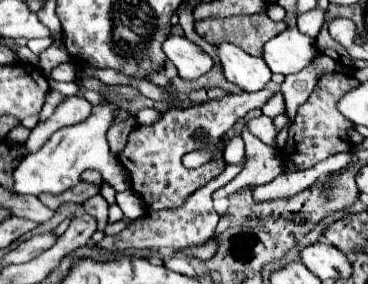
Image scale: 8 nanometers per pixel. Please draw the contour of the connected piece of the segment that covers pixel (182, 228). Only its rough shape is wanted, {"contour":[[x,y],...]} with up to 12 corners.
{"contour":[[214,177],[174,211],[148,211],[98,249],[180,251],[214,237]]}

